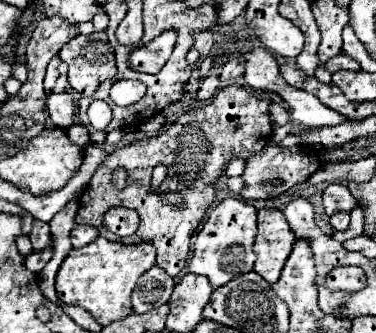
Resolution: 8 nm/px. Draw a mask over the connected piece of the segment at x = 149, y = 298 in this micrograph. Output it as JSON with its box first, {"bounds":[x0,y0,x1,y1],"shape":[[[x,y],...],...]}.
{"bounds":[132,266,174,312],"shape":[[[152,266],[146,274],[140,276],[132,292],[132,310],[148,312],[150,308],[162,306],[168,302],[172,290],[174,290],[174,278],[170,278],[164,268]]]}

